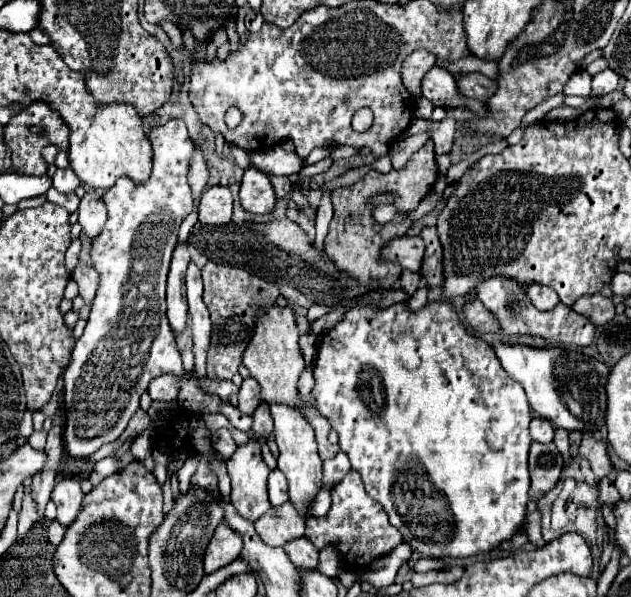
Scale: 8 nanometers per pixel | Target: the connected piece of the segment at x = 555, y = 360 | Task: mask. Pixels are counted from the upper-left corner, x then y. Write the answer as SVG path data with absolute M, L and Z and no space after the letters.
M493 341L493 349L509 377L523 385L535 415L545 417L555 427L563 427L567 431L577 429L597 433L605 427L605 383L609 367L603 367L601 361L567 347L537 349L523 343Z

